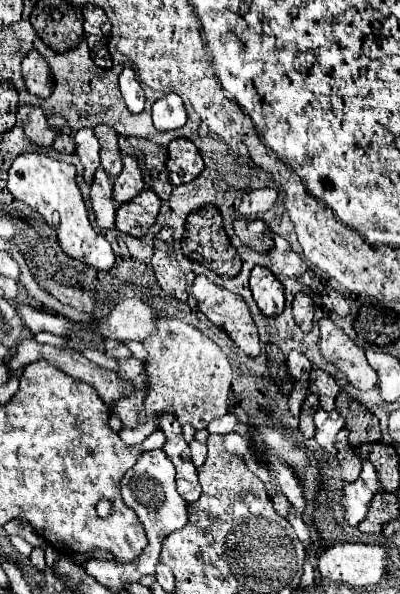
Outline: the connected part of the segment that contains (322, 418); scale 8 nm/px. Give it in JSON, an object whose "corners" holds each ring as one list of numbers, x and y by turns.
{"corners":[[317,410,315,412,315,428,317,428,317,434,315,434,315,442,325,448,329,454,335,454,335,436,337,432,345,426,343,422,345,418,333,410,333,412,327,412,327,410]]}

